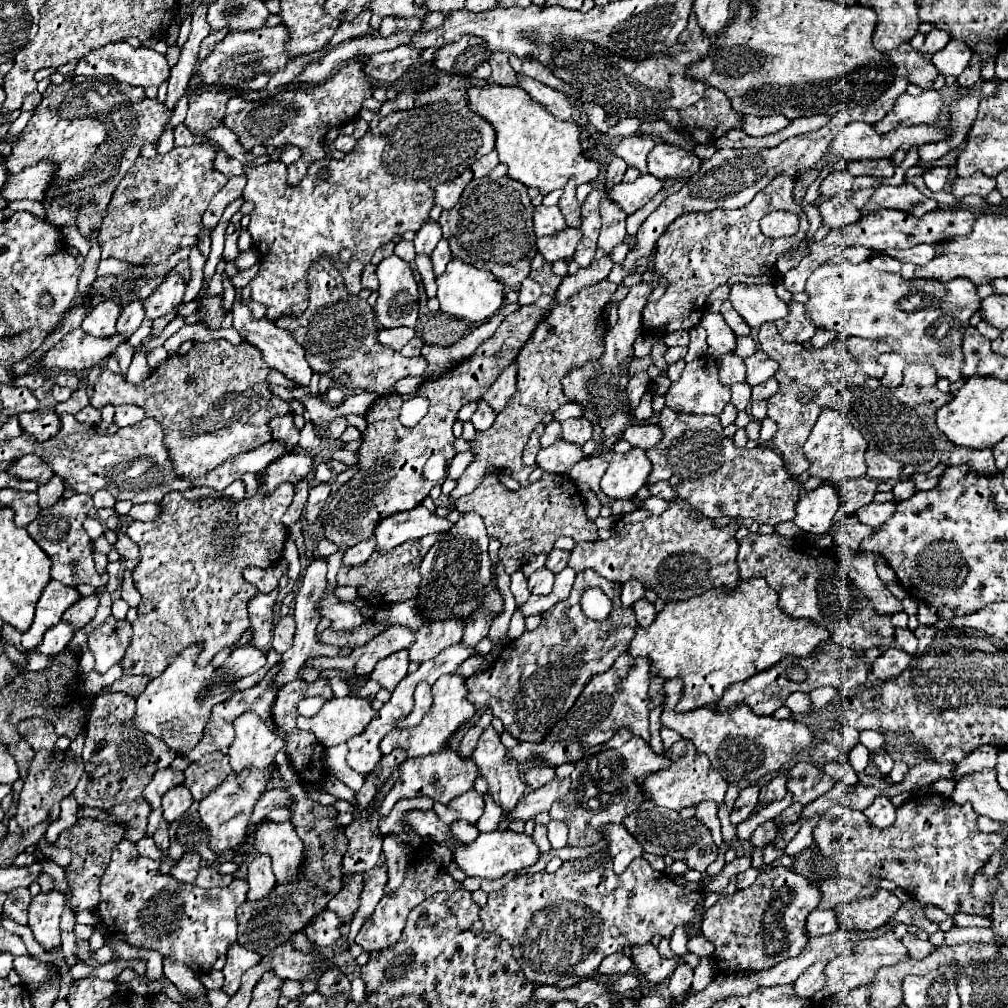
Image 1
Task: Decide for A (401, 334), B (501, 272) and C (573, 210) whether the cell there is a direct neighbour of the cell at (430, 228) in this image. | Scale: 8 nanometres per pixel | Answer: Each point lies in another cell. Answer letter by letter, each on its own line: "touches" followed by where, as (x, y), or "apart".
A: apart
B: touches (441, 229)
C: apart

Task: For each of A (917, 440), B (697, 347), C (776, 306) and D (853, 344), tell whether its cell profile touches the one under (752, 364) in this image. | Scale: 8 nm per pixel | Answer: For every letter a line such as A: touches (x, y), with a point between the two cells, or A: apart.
A: touches (771, 358)
B: apart
C: apart
D: apart

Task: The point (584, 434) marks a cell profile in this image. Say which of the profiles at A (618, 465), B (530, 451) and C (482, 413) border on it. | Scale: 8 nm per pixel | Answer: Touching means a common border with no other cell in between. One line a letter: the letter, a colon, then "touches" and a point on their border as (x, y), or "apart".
A: apart
B: apart
C: apart

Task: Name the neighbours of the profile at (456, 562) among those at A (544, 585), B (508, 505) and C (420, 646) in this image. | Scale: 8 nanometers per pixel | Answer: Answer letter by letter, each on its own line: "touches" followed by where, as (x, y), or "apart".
A: apart
B: touches (481, 518)
C: touches (444, 620)

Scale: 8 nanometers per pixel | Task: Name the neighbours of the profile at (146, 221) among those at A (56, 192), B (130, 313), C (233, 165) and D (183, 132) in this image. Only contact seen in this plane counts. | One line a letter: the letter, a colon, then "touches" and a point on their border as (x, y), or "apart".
A: touches (120, 181)
B: apart
C: touches (216, 168)
D: touches (187, 145)

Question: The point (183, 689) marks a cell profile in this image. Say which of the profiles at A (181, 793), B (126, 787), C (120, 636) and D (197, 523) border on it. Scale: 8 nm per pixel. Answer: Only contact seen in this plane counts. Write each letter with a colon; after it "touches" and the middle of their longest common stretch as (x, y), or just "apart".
A: apart
B: touches (146, 732)
C: apart
D: touches (178, 654)

